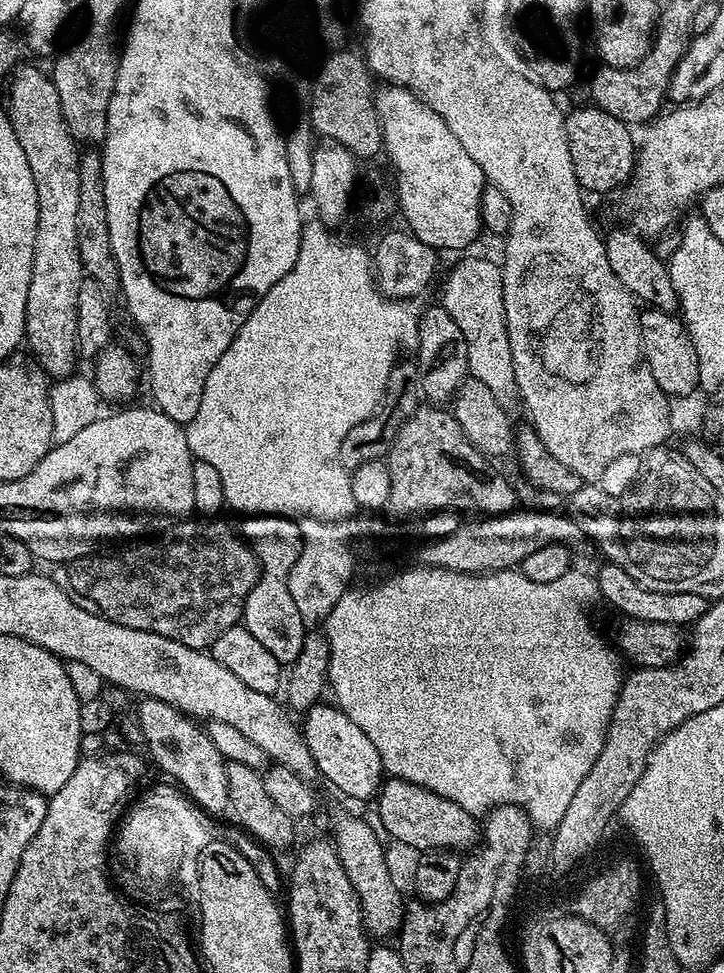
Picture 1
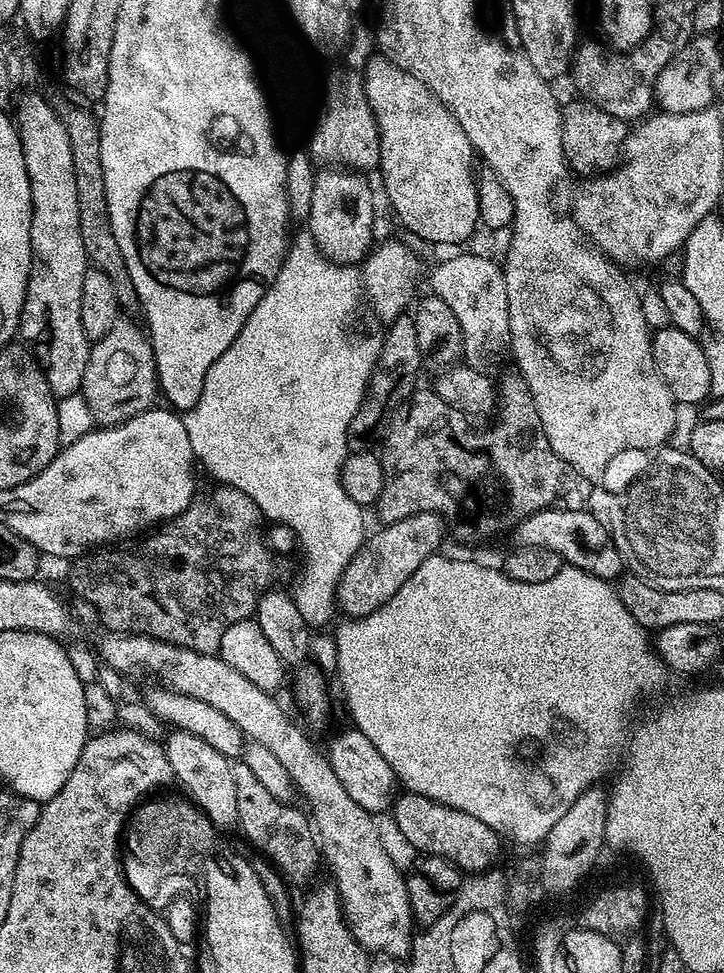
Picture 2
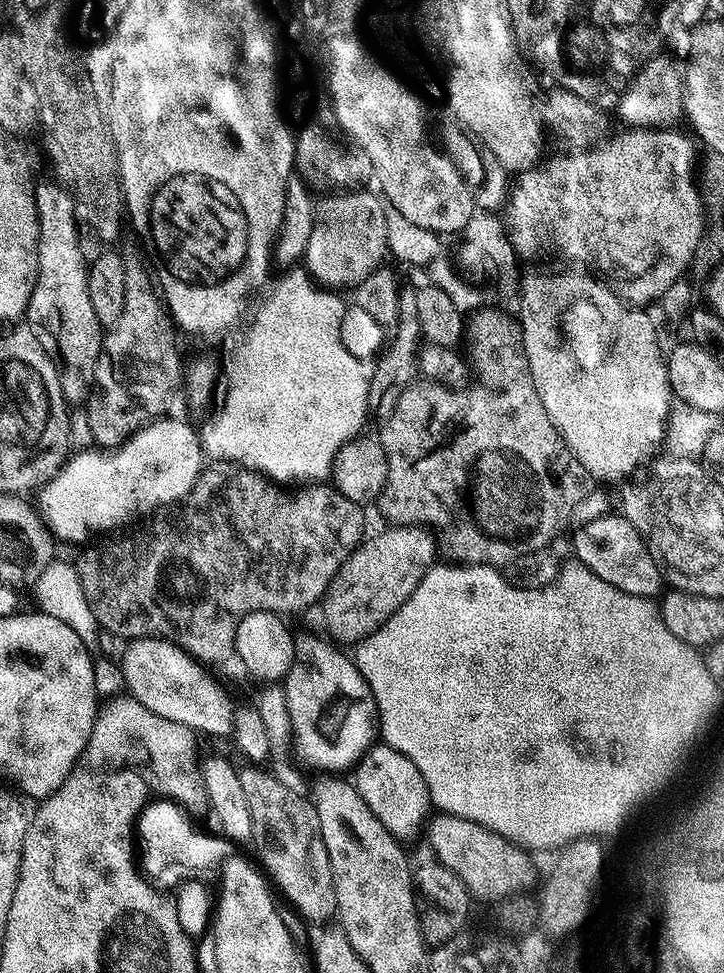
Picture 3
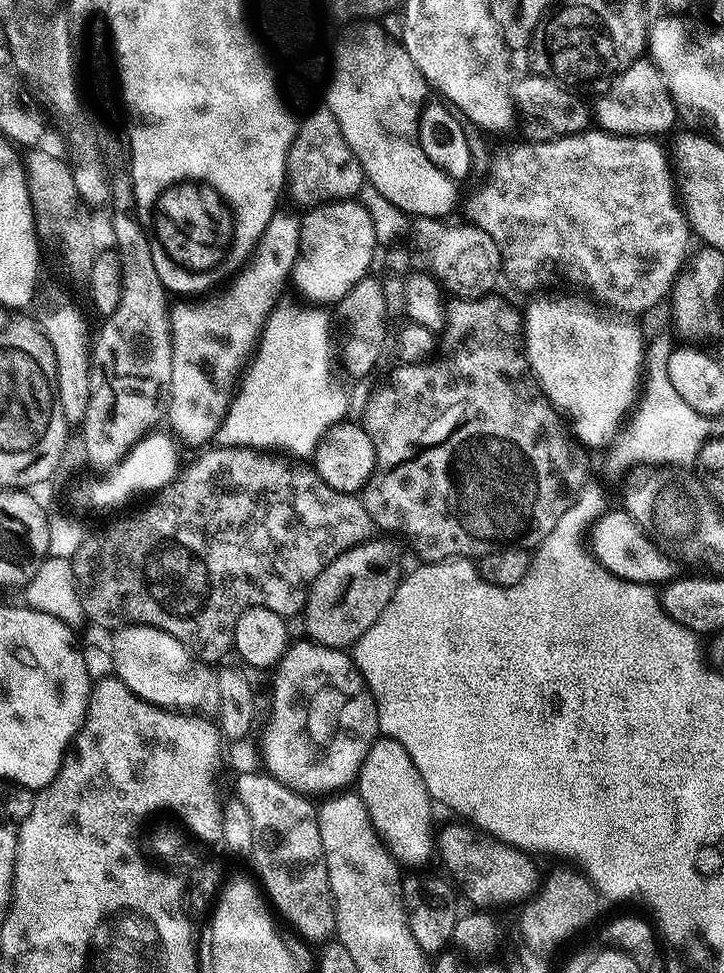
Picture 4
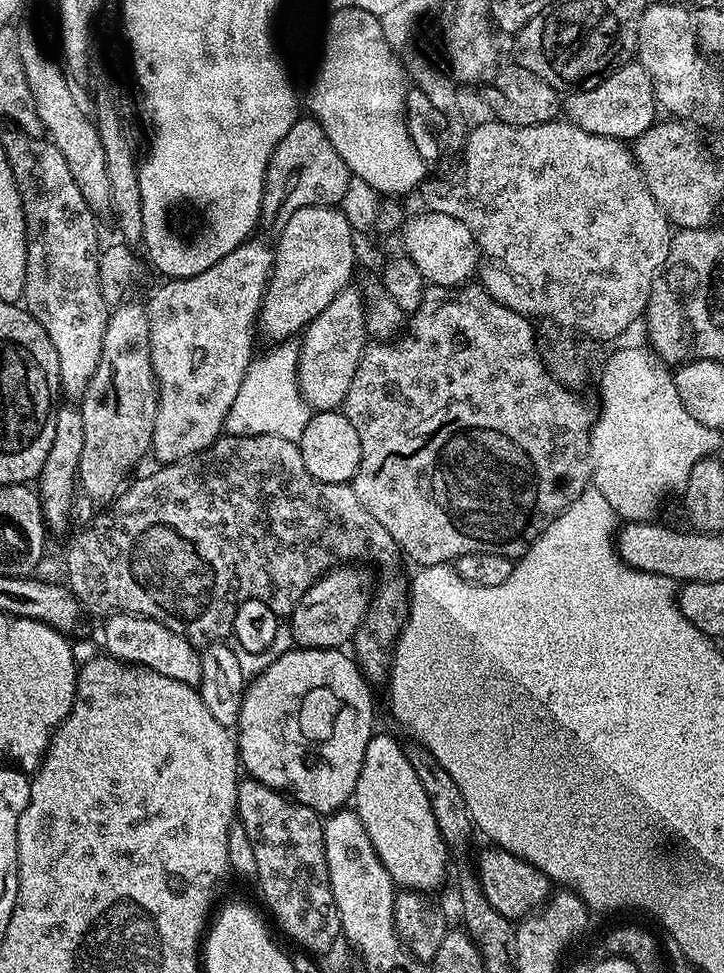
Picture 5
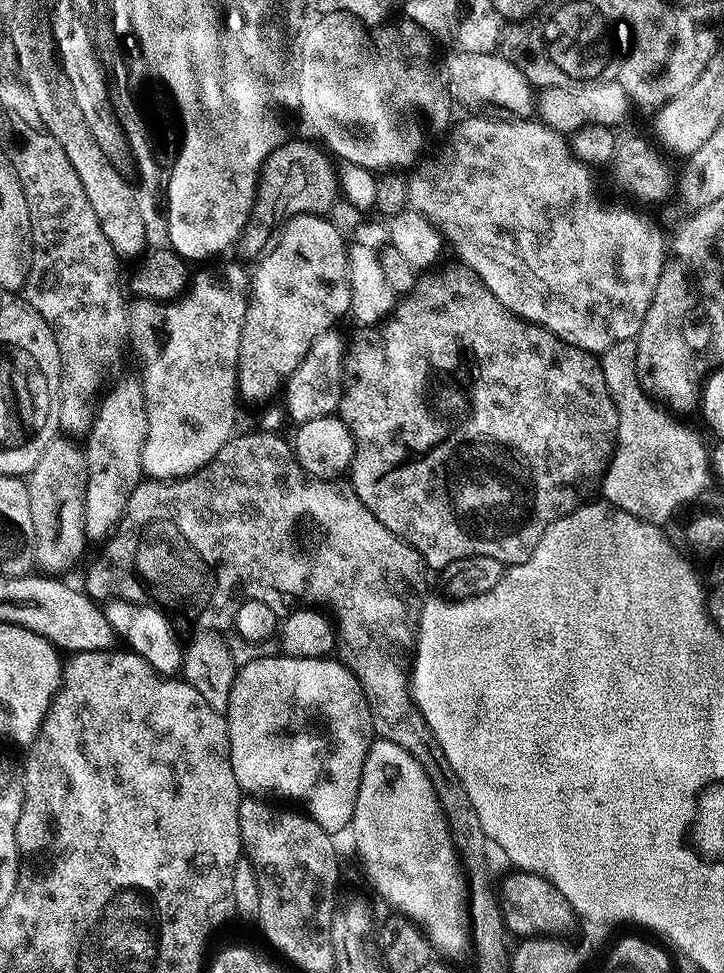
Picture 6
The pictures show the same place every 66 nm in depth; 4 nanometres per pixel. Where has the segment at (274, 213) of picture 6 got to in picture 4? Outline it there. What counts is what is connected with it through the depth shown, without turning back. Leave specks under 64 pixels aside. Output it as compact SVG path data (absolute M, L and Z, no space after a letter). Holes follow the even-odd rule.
M326 106L300 120L287 152L285 166L286 192L301 208L316 207L334 200L355 197L365 178L361 164L349 148L333 112Z

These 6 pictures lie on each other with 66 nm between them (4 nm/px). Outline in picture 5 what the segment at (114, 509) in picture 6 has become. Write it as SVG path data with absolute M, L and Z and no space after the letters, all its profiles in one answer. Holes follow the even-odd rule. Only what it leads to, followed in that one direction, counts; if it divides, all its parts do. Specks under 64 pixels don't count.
M143 303L113 307L98 366L78 404L84 431L78 484L90 499L115 501L129 479L128 471L149 455L159 401L152 369L148 309Z

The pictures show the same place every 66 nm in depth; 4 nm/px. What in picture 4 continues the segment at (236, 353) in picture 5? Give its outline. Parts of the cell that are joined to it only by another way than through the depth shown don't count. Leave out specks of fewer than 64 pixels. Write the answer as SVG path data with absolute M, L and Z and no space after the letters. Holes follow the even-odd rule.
M277 214L277 215L273 216L271 222L266 226L266 230L262 234L262 238L260 239L259 242L256 243L255 248L253 248L251 256L248 257L248 259L247 259L246 263L243 265L243 267L241 267L239 269L239 271L237 271L235 273L235 275L233 275L231 277L231 280L233 279L232 285L230 285L229 288L225 290L225 292L218 293L217 296L213 298L213 300L198 300L198 299L202 299L202 298L196 298L196 299L193 299L193 300L196 300L193 302L193 304L173 303L171 305L170 311L168 313L168 322L171 327L171 330L172 330L172 385L170 386L170 390L168 391L168 411L166 413L166 420L167 420L167 423L169 423L169 422L172 423L173 429L171 428L171 431L174 433L175 439L177 441L182 442L182 440L185 440L185 442L188 444L204 444L205 443L204 445L207 445L209 443L209 441L207 442L207 440L209 439L211 441L213 439L213 437L215 437L217 430L220 428L221 422L224 421L224 416L226 415L226 413L228 413L228 405L232 403L234 389L237 387L237 384L238 384L238 377L241 375L241 373L243 373L245 371L246 365L249 363L250 357L253 355L254 349L255 349L255 347L259 341L259 338L260 338L260 333L263 332L263 330L264 330L264 323L268 320L269 316L272 315L274 309L277 307L278 301L276 301L276 299L278 299L279 296L283 294L284 284L285 284L285 288L286 288L286 285L289 283L290 275L292 272L292 267L293 267L293 265L296 264L296 255L297 255L297 253L300 252L300 221L301 221L301 217L299 215L283 216L283 214Z

